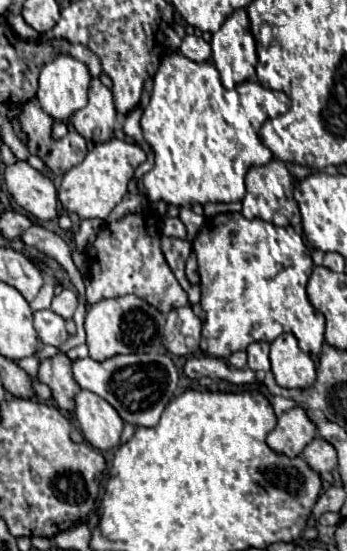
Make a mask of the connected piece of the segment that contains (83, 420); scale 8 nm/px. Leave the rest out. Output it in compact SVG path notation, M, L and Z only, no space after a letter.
M81 390L75 398L75 416L85 440L97 450L111 450L119 444L123 418L117 410L97 394Z

